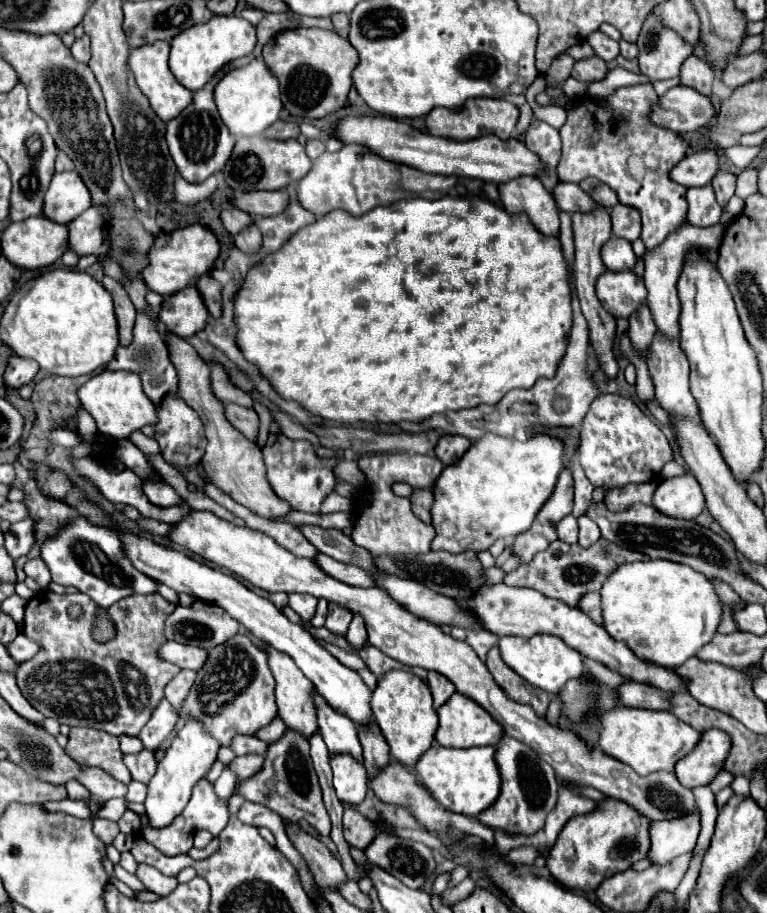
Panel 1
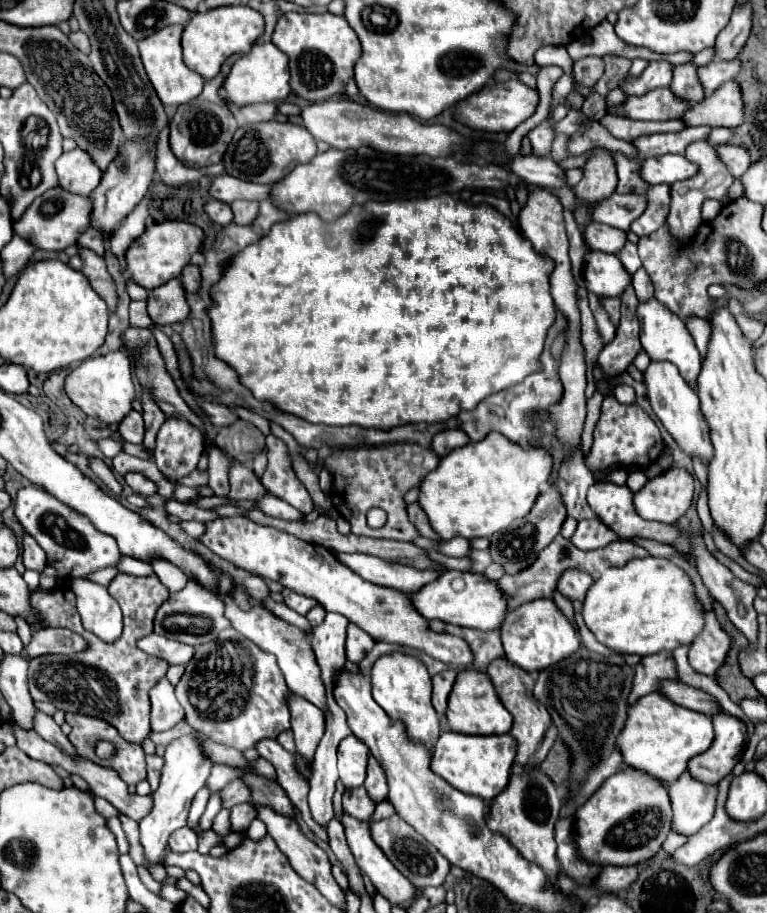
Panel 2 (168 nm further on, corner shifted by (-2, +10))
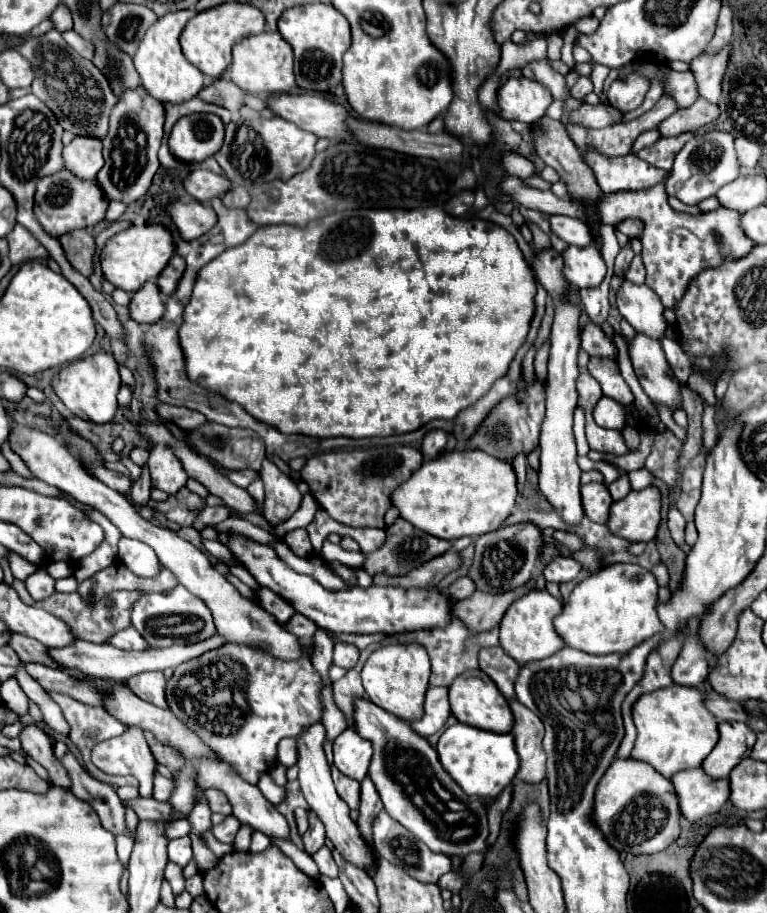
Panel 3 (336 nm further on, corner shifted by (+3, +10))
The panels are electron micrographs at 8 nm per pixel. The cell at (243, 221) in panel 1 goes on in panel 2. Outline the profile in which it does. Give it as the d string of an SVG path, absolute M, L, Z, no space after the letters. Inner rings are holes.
M208 200L204 204L204 212L208 214L208 218L218 224L218 226L228 226L232 222L232 210L228 204L218 202L218 200Z

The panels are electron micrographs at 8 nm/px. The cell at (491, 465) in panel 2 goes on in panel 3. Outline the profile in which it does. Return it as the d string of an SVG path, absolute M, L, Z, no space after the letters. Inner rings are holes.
M451 450L449 454L441 454L441 458L435 460L427 460L421 464L419 470L415 470L411 474L411 478L401 484L395 492L393 492L393 504L399 508L401 518L409 520L415 528L443 538L443 540L457 540L461 536L481 536L485 532L493 532L497 530L507 516L511 514L511 510L515 508L519 496L519 488L517 488L517 474L513 470L511 464L501 462L499 458L493 458L481 450Z

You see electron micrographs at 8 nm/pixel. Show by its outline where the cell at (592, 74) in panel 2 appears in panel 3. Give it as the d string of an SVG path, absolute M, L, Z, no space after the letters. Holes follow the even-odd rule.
M579 76L579 78L577 78L577 82L575 82L575 84L573 84L573 88L571 88L573 98L583 100L589 92L593 92L593 82L591 82L591 78L589 78L589 76Z

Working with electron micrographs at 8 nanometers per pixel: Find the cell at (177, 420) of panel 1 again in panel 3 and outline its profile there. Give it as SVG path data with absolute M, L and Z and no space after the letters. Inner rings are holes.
M153 446L149 450L149 470L153 486L169 494L175 494L187 482L185 468L177 458L173 458L173 450L169 450L169 446Z

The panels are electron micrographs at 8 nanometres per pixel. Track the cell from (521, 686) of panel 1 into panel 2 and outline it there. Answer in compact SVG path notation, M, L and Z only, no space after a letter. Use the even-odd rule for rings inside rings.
M500 658L500 660L494 660L490 666L488 666L488 676L492 678L494 686L496 686L496 692L502 700L502 704L506 706L506 710L514 716L514 726L510 730L510 734L516 738L518 742L518 754L516 754L516 762L520 766L526 766L530 756L536 752L536 748L542 744L544 740L544 734L546 730L550 728L552 720L550 720L550 714L548 710L540 704L540 702L534 702L534 696L532 696L532 686L534 686L534 678L530 674L526 674L524 670L518 670L518 666L510 664L506 658Z

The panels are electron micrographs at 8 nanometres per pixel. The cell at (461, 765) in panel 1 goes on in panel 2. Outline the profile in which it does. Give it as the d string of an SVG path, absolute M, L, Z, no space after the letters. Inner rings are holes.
M458 732L440 734L432 750L432 770L458 790L490 800L498 796L510 780L510 770L516 758L516 742L510 734L494 736L472 736Z

